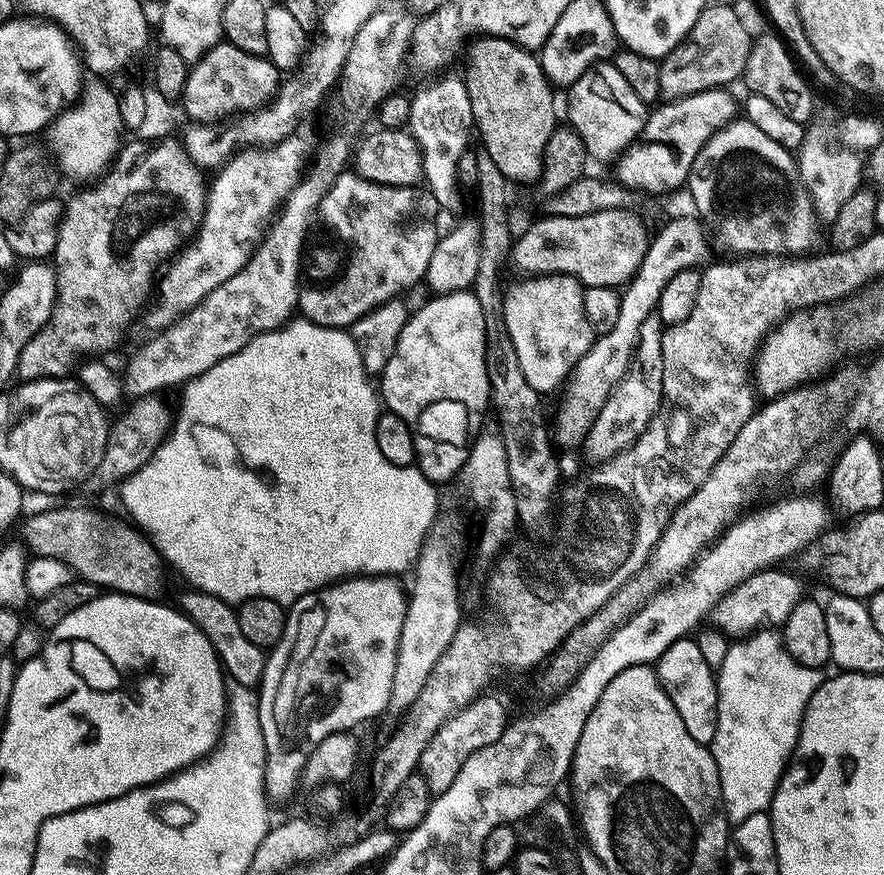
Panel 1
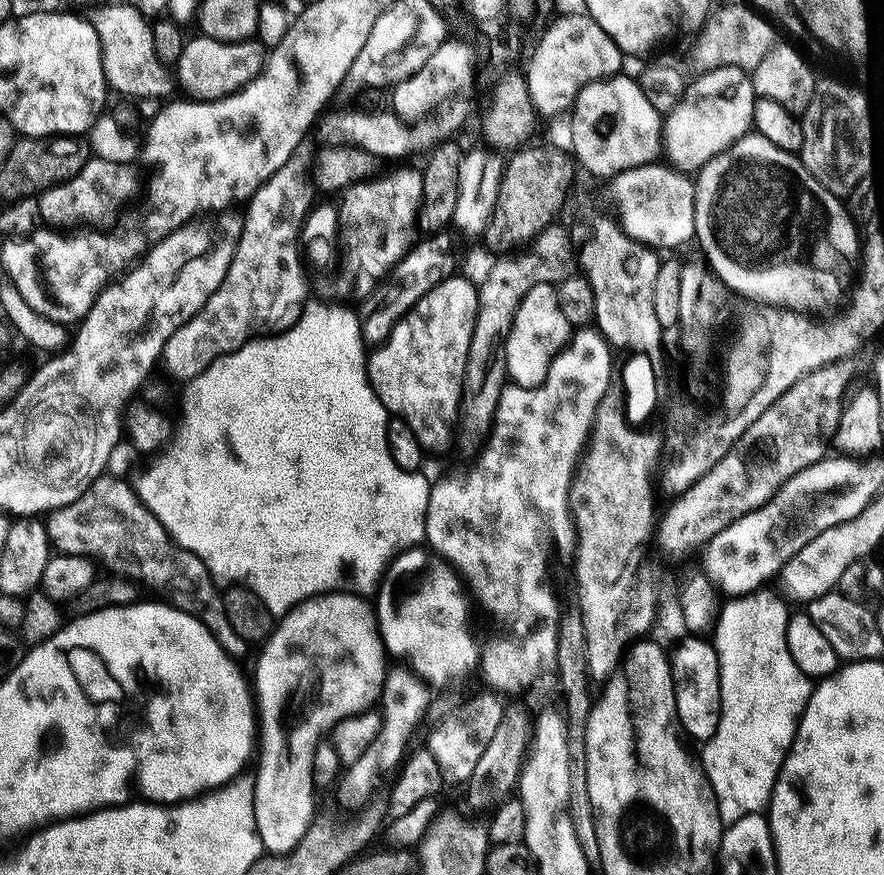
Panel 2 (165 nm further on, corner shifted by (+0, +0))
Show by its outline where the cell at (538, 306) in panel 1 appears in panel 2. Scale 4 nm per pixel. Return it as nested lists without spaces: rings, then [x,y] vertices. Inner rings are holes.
[[[551,284],[534,286],[534,290],[530,290],[522,298],[510,326],[506,342],[507,379],[523,388],[533,388],[541,384],[553,357],[568,343],[568,337],[573,331],[573,325],[568,323],[566,314],[562,314],[558,306],[555,287]]]

